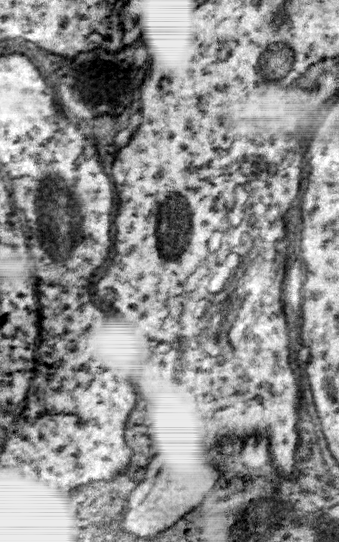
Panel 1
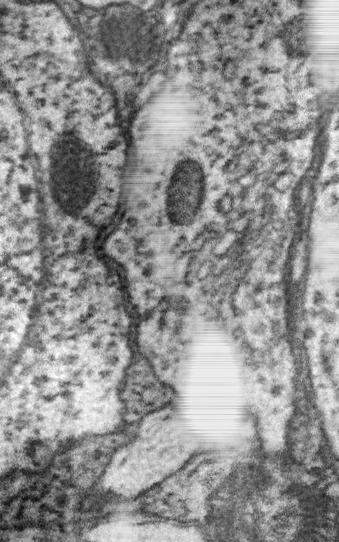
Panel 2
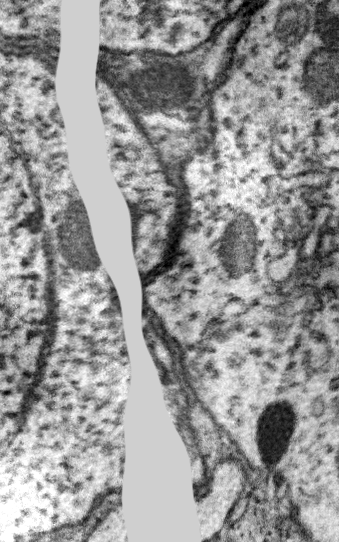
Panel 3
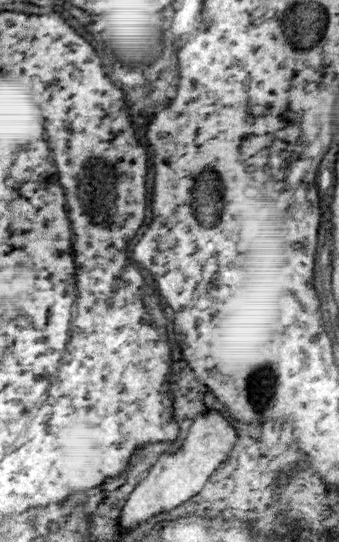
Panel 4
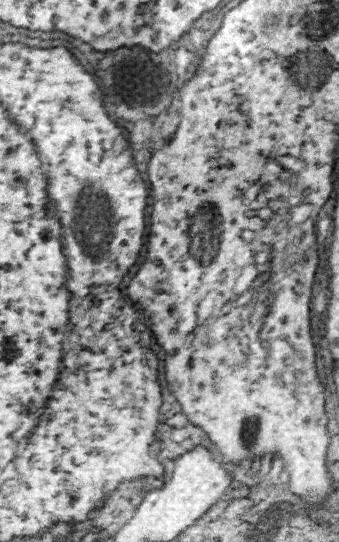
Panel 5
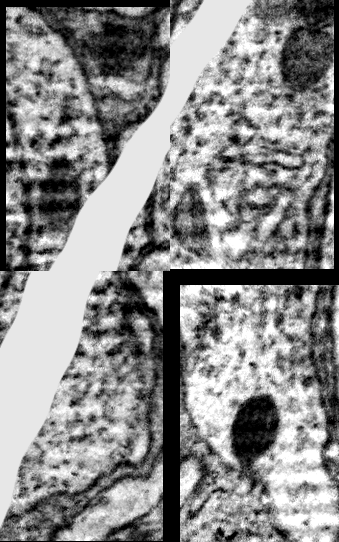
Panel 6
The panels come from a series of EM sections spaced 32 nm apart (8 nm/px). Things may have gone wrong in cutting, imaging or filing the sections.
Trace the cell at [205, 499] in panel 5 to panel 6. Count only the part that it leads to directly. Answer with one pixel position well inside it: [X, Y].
[121, 505]

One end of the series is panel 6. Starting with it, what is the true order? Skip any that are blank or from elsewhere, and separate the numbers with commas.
6, 3, 4, 5, 2, 1

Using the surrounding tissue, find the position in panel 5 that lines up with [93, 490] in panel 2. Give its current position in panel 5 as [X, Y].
[129, 530]

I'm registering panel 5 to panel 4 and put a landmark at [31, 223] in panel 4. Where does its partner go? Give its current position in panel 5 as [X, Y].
[28, 258]

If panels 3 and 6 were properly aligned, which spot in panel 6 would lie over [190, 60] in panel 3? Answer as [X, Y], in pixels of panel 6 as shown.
[145, 22]

